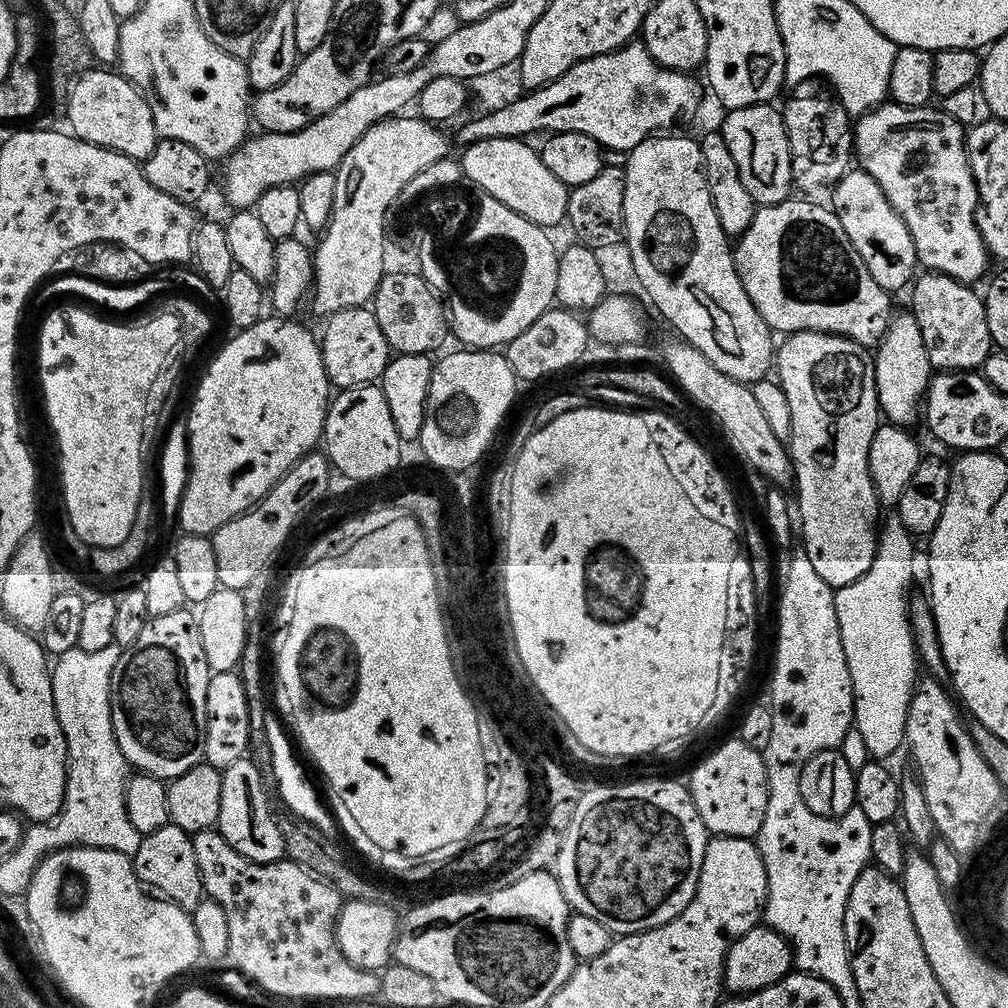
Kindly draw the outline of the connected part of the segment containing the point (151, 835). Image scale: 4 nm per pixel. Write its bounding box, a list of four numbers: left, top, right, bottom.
[131,824,205,910]

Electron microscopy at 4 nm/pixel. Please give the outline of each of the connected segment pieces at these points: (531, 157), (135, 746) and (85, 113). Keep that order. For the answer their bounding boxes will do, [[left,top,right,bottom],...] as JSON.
[[463,137,570,230],[110,610,212,782],[66,66,158,162]]

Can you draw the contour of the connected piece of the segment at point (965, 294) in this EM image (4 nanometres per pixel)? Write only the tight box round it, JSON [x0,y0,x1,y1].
[914,275,990,370]

